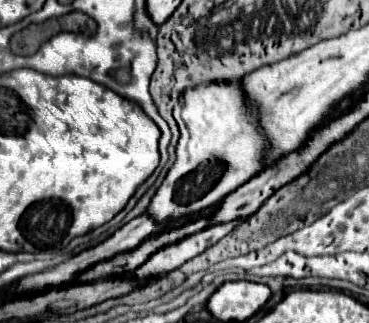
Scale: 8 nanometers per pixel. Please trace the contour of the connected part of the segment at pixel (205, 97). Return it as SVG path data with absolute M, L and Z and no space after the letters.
M214 80L206 86L188 88L176 104L176 122L180 128L180 140L176 148L176 162L158 188L148 214L164 222L172 216L194 214L222 200L226 192L234 192L238 184L258 174L258 152L262 152L262 140L242 108L242 92L238 92L238 80Z

